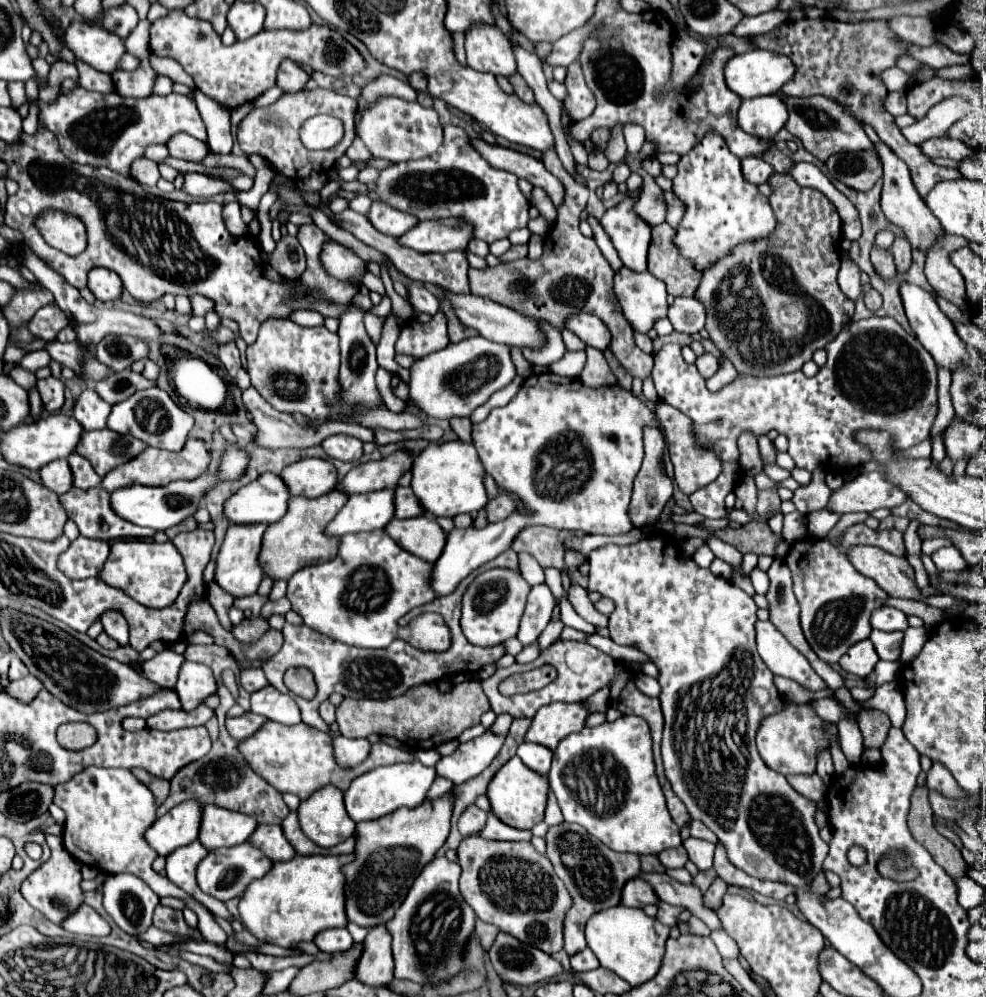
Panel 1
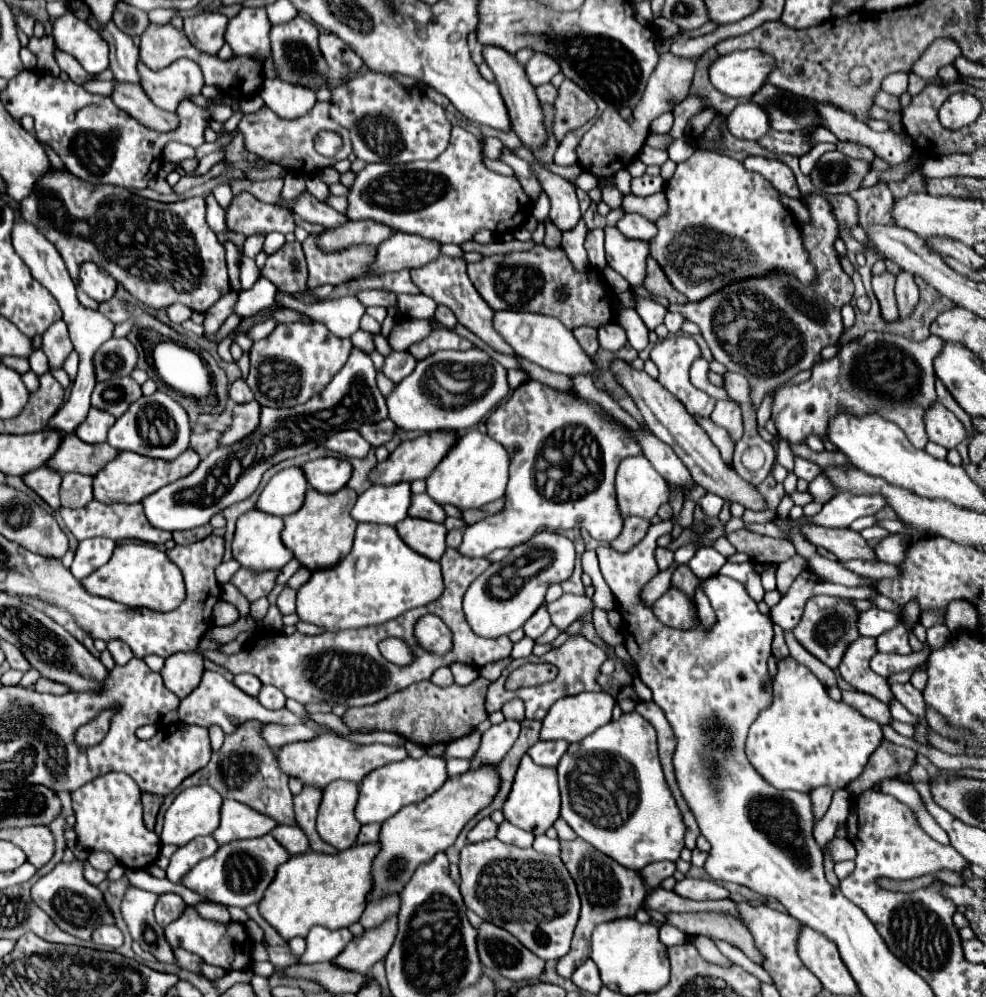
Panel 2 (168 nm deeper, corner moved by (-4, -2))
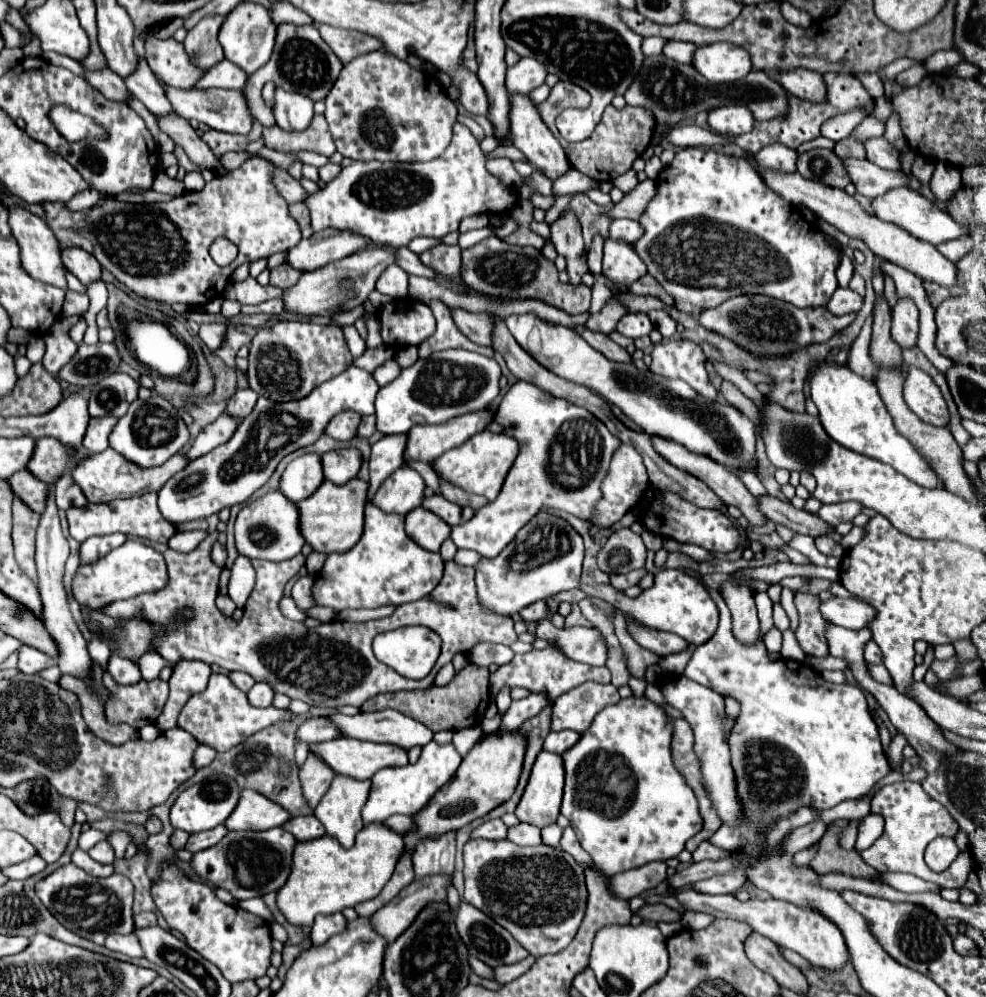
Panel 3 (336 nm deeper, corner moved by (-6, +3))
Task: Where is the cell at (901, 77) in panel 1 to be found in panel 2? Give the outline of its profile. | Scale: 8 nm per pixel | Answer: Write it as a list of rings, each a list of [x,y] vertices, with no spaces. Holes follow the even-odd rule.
[[[895,72],[895,74],[889,74],[883,84],[881,84],[881,90],[885,90],[887,94],[893,94],[893,96],[901,96],[905,90],[907,90],[907,72]]]

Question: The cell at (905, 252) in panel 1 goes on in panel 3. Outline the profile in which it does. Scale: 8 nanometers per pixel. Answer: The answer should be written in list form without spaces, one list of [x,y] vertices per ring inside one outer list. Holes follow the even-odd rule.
[[[901,297],[893,307],[891,335],[901,347],[913,347],[919,331],[919,309],[909,297]]]

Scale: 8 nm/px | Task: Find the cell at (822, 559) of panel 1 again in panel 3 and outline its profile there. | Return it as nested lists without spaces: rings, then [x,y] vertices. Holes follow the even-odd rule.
[[[795,595],[795,607],[799,611],[799,627],[795,631],[797,641],[801,649],[807,655],[815,657],[827,657],[829,647],[827,647],[827,619],[823,619],[819,611],[821,599],[817,595]]]

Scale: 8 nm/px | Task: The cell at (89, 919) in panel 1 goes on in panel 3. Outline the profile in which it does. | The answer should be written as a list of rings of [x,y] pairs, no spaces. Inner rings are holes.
[[[109,933],[107,939],[105,939],[105,945],[113,951],[121,951],[125,955],[131,955],[131,957],[143,957],[143,951],[141,951],[141,945],[137,941],[137,937],[131,933],[131,935],[119,935],[119,933]]]

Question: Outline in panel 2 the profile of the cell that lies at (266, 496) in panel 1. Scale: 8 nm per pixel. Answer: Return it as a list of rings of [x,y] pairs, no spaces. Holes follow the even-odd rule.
[[[291,466],[287,470],[277,472],[265,490],[259,496],[257,508],[263,512],[271,512],[275,516],[287,516],[297,512],[305,502],[307,492],[307,478],[301,468]]]

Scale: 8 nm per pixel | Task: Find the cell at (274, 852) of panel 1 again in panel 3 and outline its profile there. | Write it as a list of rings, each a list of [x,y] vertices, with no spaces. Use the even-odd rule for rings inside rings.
[[[315,815],[291,817],[283,825],[283,829],[289,831],[291,835],[295,835],[297,841],[311,841],[311,839],[319,839],[325,835],[325,827],[319,823],[319,819]]]

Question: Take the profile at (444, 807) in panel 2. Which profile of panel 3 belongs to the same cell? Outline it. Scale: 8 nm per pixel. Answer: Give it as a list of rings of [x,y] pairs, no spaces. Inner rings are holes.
[[[491,733],[485,735],[475,747],[467,753],[463,763],[459,765],[457,773],[453,779],[441,787],[423,811],[415,815],[415,835],[403,835],[405,839],[405,851],[411,851],[417,847],[419,841],[423,839],[435,839],[447,831],[457,831],[471,823],[477,817],[483,817],[491,809],[499,807],[505,803],[519,781],[521,775],[521,765],[523,765],[523,755],[525,755],[525,737],[521,733]]]

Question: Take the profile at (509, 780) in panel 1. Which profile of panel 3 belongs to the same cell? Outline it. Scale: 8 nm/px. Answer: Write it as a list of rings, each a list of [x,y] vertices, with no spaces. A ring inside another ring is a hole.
[[[541,751],[533,763],[529,783],[521,795],[515,815],[523,823],[539,829],[551,825],[559,817],[563,797],[563,759],[561,755]]]

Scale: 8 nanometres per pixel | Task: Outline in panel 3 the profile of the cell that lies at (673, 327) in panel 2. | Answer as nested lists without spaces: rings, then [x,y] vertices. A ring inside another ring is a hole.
[[[651,311],[649,313],[649,319],[659,329],[659,333],[663,335],[663,339],[669,339],[669,337],[675,335],[677,323],[675,323],[675,319],[669,313],[665,313],[665,311]]]

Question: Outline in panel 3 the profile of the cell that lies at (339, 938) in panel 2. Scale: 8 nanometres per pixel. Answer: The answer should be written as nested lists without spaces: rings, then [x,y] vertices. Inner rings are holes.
[[[343,913],[337,915],[317,915],[315,923],[311,927],[311,943],[313,945],[323,945],[329,937],[343,933],[347,929],[347,919],[343,917]]]

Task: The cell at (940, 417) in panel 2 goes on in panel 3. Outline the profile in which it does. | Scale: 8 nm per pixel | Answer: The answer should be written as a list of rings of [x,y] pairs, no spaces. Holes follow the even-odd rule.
[[[909,367],[903,383],[903,397],[909,409],[923,419],[923,423],[947,427],[949,423],[949,411],[947,403],[939,391],[939,387],[933,383],[933,379],[923,373],[917,367]]]

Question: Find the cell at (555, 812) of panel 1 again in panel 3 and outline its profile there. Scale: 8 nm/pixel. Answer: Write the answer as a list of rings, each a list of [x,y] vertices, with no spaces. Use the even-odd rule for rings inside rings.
[[[567,827],[567,829],[563,831],[561,849],[567,851],[567,853],[571,853],[581,865],[593,865],[593,863],[591,863],[591,857],[581,849],[581,845],[579,845],[579,841],[577,841],[577,835],[575,835],[575,831],[573,831],[571,827]]]

